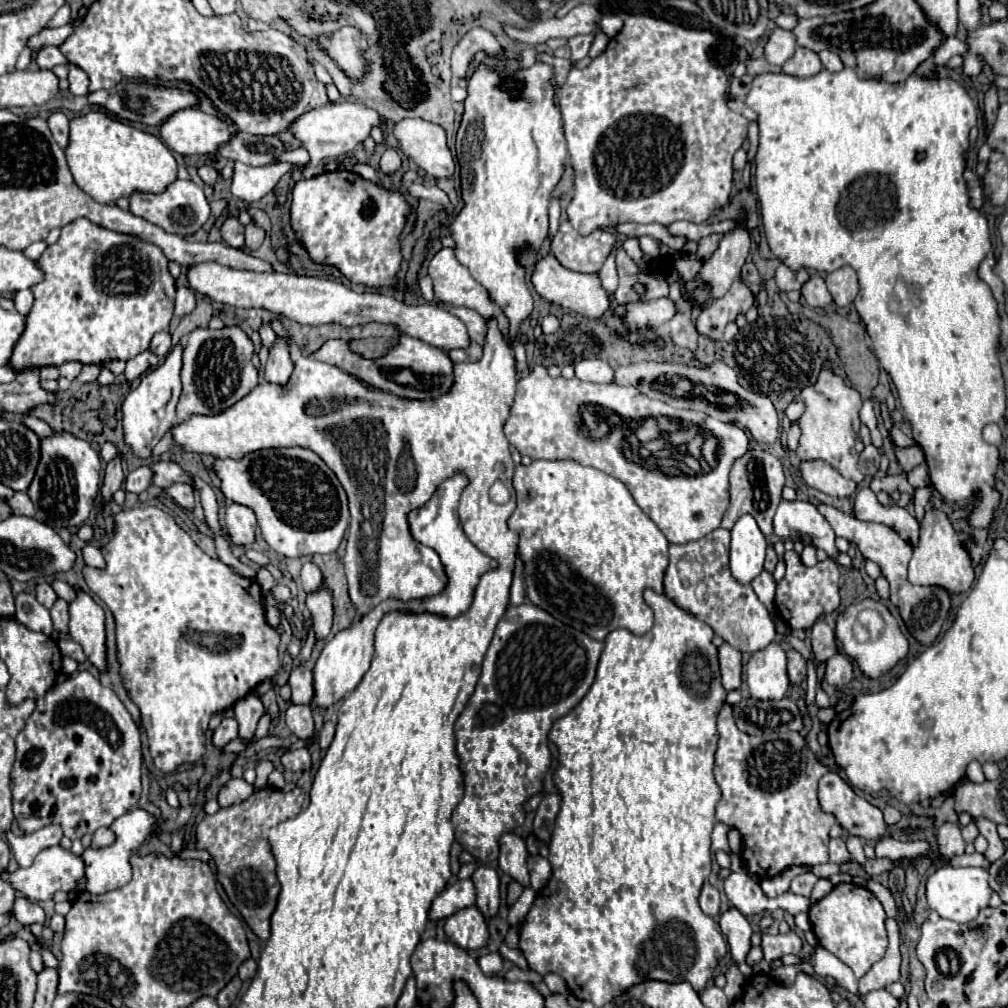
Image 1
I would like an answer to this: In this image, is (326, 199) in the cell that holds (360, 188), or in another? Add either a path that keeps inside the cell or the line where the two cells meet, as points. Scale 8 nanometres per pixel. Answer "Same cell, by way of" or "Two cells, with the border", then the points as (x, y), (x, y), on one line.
Same cell, by way of (343, 193)

